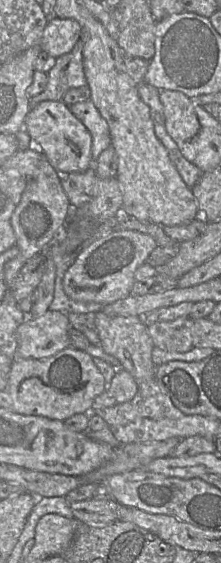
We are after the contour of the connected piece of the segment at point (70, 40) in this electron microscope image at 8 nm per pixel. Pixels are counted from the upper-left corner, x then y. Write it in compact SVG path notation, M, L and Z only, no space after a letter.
M54 18L49 21L41 38L41 49L58 58L72 51L80 39L81 26L73 19Z

